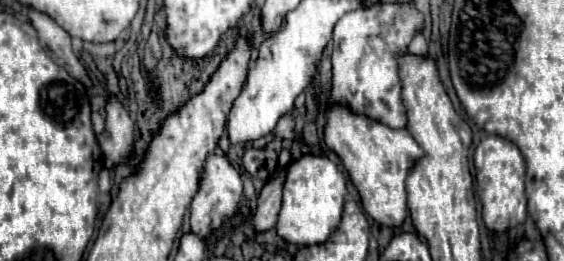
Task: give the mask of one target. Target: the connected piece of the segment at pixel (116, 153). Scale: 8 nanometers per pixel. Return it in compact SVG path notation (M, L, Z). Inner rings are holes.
M108 97L106 129L98 137L106 167L114 167L116 163L124 163L128 159L132 151L132 135L134 135L134 123L130 121L126 109L116 97Z

